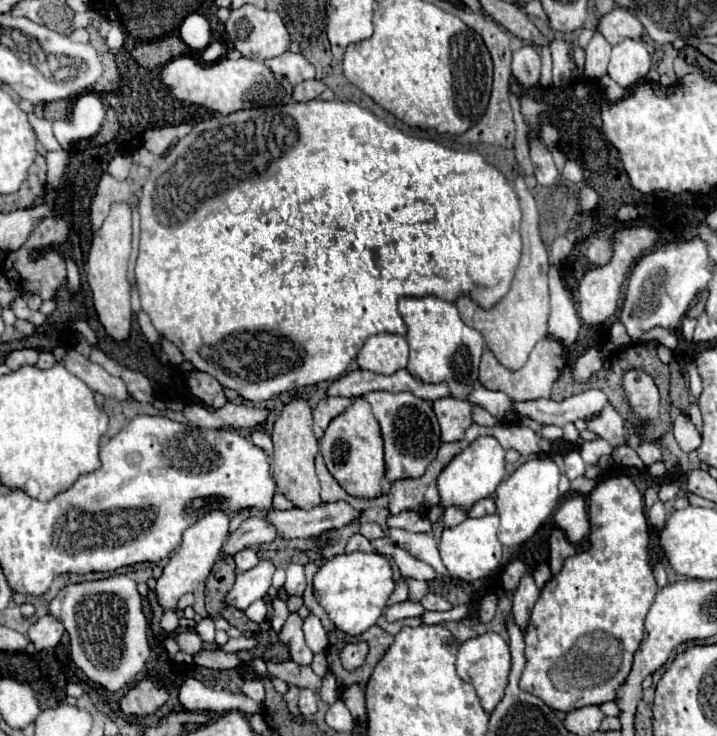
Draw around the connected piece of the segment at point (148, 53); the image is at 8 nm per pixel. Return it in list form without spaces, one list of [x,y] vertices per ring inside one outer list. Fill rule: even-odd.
[[[169,36],[169,38],[161,38],[155,42],[143,42],[137,44],[135,50],[131,52],[131,56],[135,58],[135,62],[143,68],[159,68],[163,64],[167,64],[169,60],[173,60],[175,56],[181,56],[187,52],[187,46],[181,38],[177,36]]]

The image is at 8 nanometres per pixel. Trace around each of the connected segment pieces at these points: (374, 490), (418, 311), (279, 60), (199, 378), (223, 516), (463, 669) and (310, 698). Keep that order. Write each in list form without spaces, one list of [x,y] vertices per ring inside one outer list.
[[[355,398],[355,402],[329,424],[325,436],[319,440],[319,448],[327,470],[349,496],[379,498],[385,494],[381,486],[385,478],[385,448],[381,428],[371,412],[371,406],[363,398]]]
[[[435,296],[401,298],[399,314],[407,324],[407,370],[413,376],[419,376],[419,380],[427,380],[427,384],[447,382],[447,386],[451,388],[451,398],[467,400],[467,388],[471,388],[471,384],[475,384],[479,376],[479,360],[485,350],[483,336],[461,322],[455,304]]]
[[[285,52],[285,54],[277,56],[277,58],[265,60],[265,64],[267,64],[275,74],[285,76],[293,86],[299,84],[299,82],[305,82],[305,80],[315,78],[315,68],[313,68],[313,64],[311,64],[305,56],[301,56],[301,54]]]
[[[189,370],[187,372],[187,384],[189,384],[189,390],[191,390],[193,396],[197,396],[201,402],[205,402],[207,406],[211,406],[215,410],[219,410],[227,402],[225,394],[223,394],[223,388],[207,372]]]
[[[213,510],[183,532],[183,542],[177,548],[177,552],[171,556],[167,566],[163,568],[163,576],[157,580],[157,588],[155,588],[159,604],[165,610],[175,610],[175,604],[183,594],[193,592],[199,582],[209,578],[211,568],[221,552],[221,546],[225,544],[227,536],[229,536],[229,522],[231,522],[231,516],[227,512]]]
[[[483,634],[477,638],[471,638],[467,642],[461,644],[459,654],[457,654],[457,674],[473,684],[481,706],[485,712],[493,712],[495,706],[499,704],[499,700],[503,698],[503,692],[507,688],[507,676],[511,670],[511,654],[509,654],[509,646],[507,642],[499,636],[499,634]]]
[[[303,688],[303,690],[301,690],[299,710],[301,710],[301,714],[303,714],[305,718],[309,718],[309,716],[313,716],[313,714],[317,712],[317,696],[315,696],[313,690],[309,690],[309,688]]]

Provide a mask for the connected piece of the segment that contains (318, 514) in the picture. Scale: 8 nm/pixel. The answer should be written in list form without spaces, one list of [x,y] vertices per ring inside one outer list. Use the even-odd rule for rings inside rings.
[[[331,502],[321,504],[311,512],[299,508],[291,508],[285,512],[265,510],[265,516],[267,520],[271,520],[271,524],[275,524],[275,528],[279,528],[279,538],[293,540],[293,538],[313,538],[327,530],[341,528],[349,524],[353,518],[357,518],[359,512],[351,508],[347,502]]]

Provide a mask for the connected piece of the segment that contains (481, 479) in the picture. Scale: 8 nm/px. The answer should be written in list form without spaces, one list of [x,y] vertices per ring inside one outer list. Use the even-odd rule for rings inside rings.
[[[481,436],[477,440],[473,440],[469,444],[469,448],[465,448],[461,454],[457,454],[439,474],[437,478],[437,488],[439,488],[439,496],[441,496],[441,506],[449,508],[449,506],[457,506],[463,510],[469,510],[477,500],[483,500],[487,496],[495,494],[497,484],[503,480],[505,476],[505,450],[501,448],[501,444],[491,438],[491,436]]]

